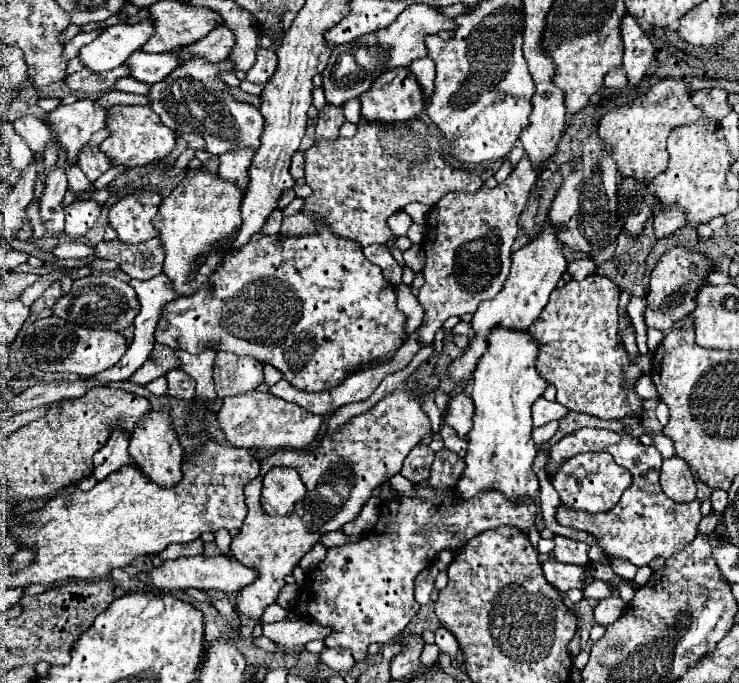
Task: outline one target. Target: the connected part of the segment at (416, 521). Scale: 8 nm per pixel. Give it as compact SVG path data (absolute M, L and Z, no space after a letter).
M442 448L440 452L436 452L434 464L430 468L430 478L414 486L414 496L396 494L390 502L384 502L380 506L380 518L374 526L376 532L370 530L368 534L362 534L358 542L346 542L342 546L328 548L326 558L310 574L314 576L314 590L310 590L310 586L304 586L296 600L298 616L310 618L316 624L332 630L332 634L324 638L324 644L328 648L346 648L352 652L356 662L362 662L366 658L368 644L388 644L396 640L406 628L406 624L412 620L412 616L416 616L420 604L414 598L414 580L422 570L426 570L434 562L438 552L462 548L470 538L478 536L484 530L494 530L498 526L514 526L522 532L530 532L538 512L538 506L534 502L526 500L520 504L512 504L498 492L488 492L474 500L460 500L456 496L454 486L462 470L464 460L458 458L458 454L454 454L452 450Z

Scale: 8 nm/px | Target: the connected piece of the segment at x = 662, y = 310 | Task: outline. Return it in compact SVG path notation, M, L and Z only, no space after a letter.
M688 248L666 250L660 256L660 260L650 276L650 286L648 286L648 294L646 294L648 306L644 310L646 326L656 328L656 330L670 330L670 328L674 328L674 324L678 320L686 318L694 310L698 286L704 284L710 270L712 270L712 264L700 252L690 252Z

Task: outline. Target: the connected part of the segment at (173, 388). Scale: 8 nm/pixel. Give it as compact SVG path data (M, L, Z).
M174 368L166 374L168 380L168 394L174 398L182 398L182 400L190 400L194 396L194 380L182 372L180 368Z

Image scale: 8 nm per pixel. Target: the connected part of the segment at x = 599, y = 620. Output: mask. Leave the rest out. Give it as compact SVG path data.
M606 598L600 600L598 606L594 608L594 620L600 626L608 626L612 622L616 622L622 616L622 610L626 608L626 604L622 602L622 598Z

